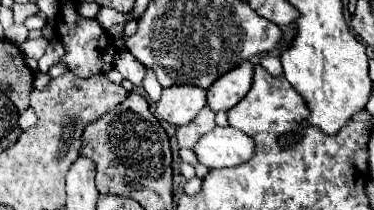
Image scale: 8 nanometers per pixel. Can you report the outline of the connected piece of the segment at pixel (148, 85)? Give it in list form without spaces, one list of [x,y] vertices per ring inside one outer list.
[[[145,70],[145,78],[143,78],[143,82],[141,82],[141,88],[147,92],[147,96],[153,100],[153,102],[157,102],[159,98],[161,98],[161,84],[157,82],[157,78],[155,78],[155,74],[153,74],[153,70]]]

